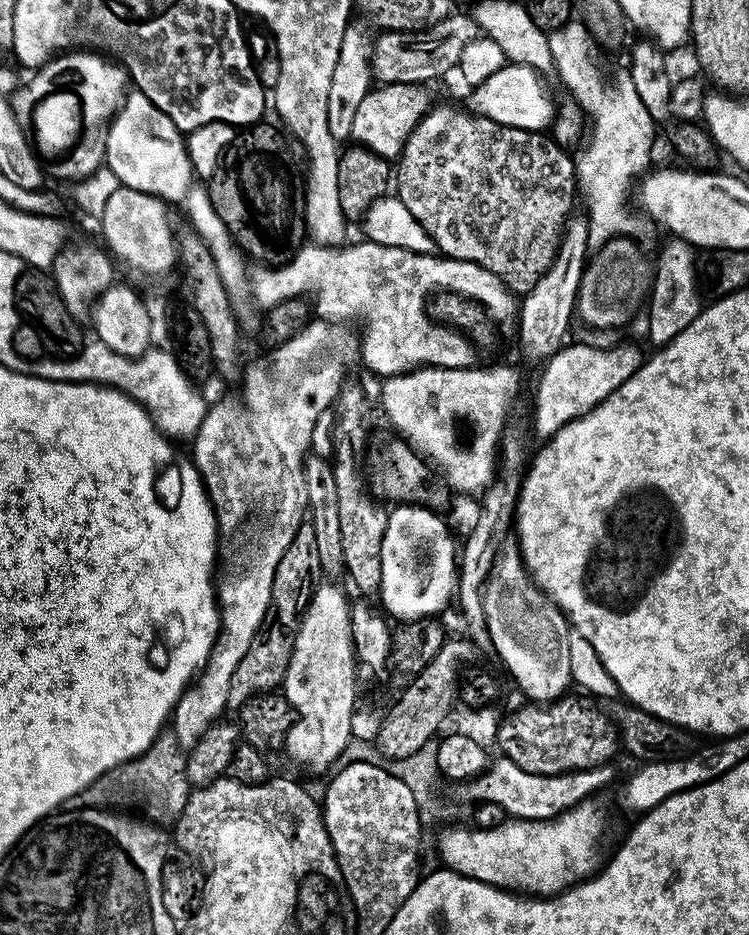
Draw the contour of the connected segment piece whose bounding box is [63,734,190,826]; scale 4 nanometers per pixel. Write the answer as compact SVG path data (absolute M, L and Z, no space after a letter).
M161 734L156 741L135 760L125 760L109 772L103 772L98 779L90 782L78 794L66 798L63 802L65 809L73 808L102 808L105 810L141 808L143 815L149 821L160 826L168 826L176 817L184 813L184 803L188 801L190 785L184 772L186 763L185 749L181 748L176 737L171 734Z

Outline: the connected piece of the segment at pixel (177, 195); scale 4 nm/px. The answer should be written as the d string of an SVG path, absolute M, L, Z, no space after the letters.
M139 90L131 91L123 101L121 108L109 125L105 165L117 176L119 183L130 189L142 190L158 196L168 204L185 201L186 195L193 185L194 173L190 153L183 133L179 132L170 118L154 106L152 100L146 98Z

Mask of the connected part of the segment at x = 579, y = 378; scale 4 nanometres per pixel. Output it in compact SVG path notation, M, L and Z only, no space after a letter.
M566 344L543 365L543 372L536 388L536 410L534 412L534 430L542 440L551 439L552 435L571 421L584 416L594 406L605 400L624 381L628 381L645 361L641 350L630 344L616 346L608 350L593 348L590 344Z

